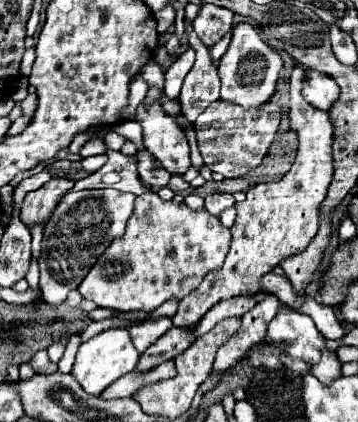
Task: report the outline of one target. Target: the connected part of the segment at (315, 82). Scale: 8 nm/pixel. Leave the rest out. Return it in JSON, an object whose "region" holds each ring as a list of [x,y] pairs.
{"region":[[[307,71],[307,85],[303,87],[303,97],[307,103],[317,109],[329,111],[331,105],[337,101],[339,93],[339,85],[331,77],[319,71]]]}

